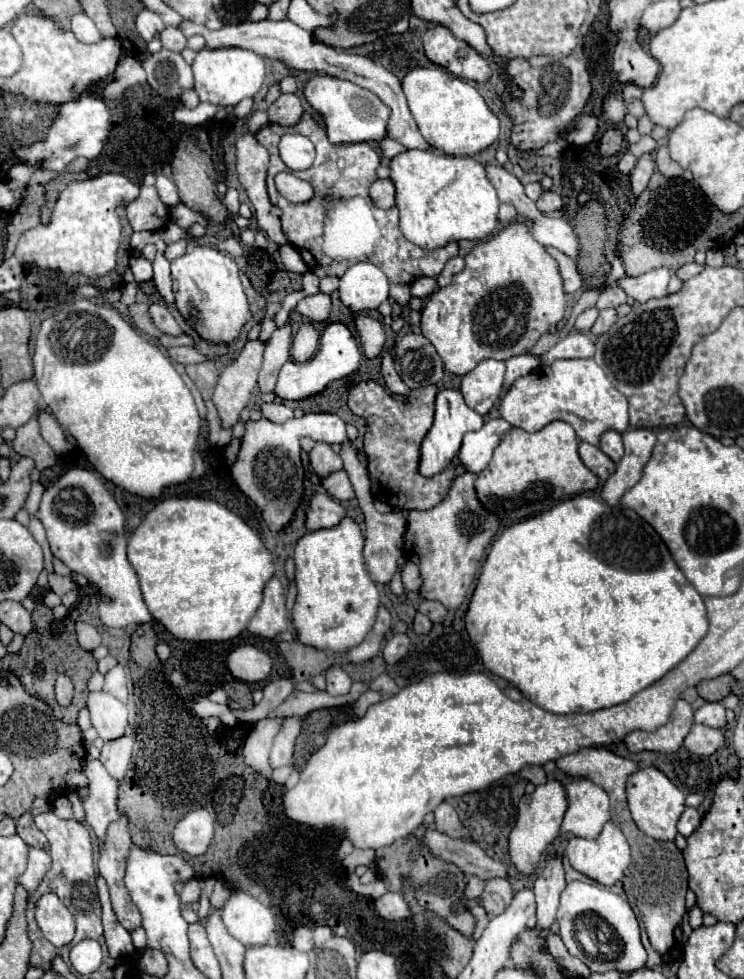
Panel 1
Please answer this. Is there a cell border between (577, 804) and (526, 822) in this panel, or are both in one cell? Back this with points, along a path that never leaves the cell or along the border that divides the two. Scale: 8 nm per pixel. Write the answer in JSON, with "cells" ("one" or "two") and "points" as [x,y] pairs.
{"cells":"two","points":[[562,834],[562,820],[564,819],[564,814],[568,807],[568,799],[567,797],[565,797],[564,784]]}

